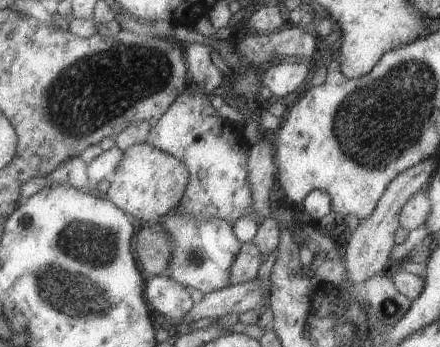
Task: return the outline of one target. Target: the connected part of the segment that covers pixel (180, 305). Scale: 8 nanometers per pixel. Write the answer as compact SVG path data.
M165 274L144 280L143 297L154 311L176 325L193 305L186 289Z

